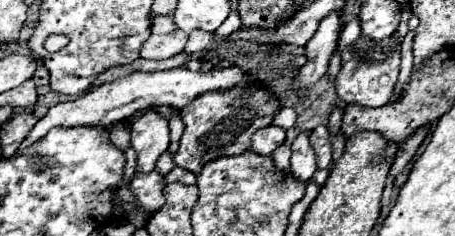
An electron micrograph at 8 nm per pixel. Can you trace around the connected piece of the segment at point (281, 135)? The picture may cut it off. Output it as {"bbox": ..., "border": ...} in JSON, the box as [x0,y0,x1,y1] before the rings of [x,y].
{"bbox":[251,126,285,156],"border":[[[267,126],[257,130],[251,136],[251,150],[261,154],[261,156],[269,156],[277,146],[281,146],[285,142],[285,130],[279,126]]]}

